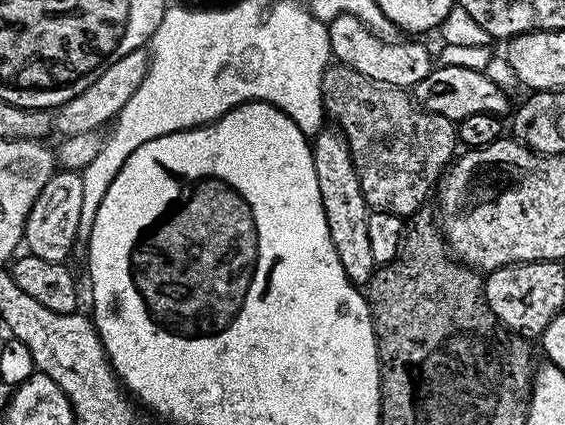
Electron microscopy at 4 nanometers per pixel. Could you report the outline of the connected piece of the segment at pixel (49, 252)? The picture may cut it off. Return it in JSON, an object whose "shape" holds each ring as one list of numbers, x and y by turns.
{"shape":[[55,170,49,181,34,198,32,209,26,218,24,247,27,252,40,261,66,263,74,251,78,230,82,227,82,214,86,211,86,183,77,171]]}

